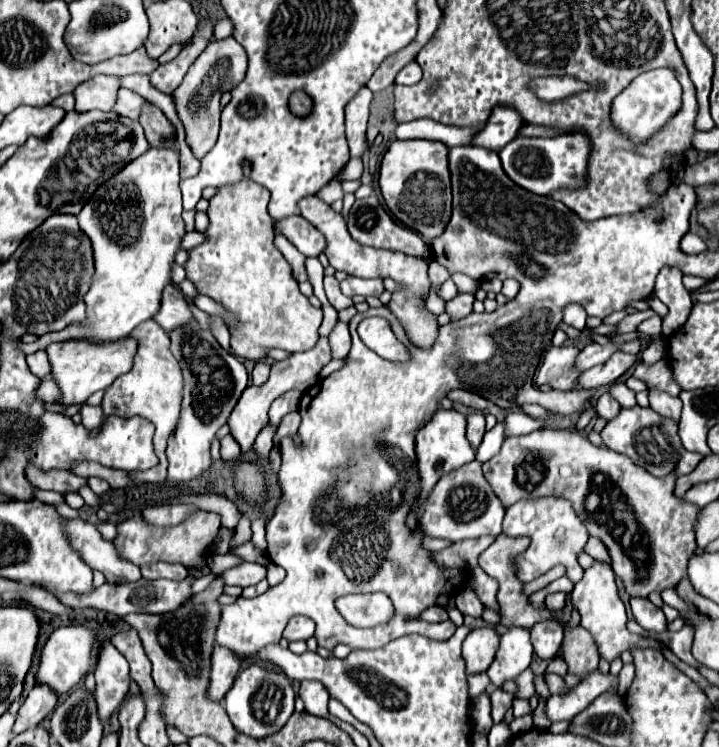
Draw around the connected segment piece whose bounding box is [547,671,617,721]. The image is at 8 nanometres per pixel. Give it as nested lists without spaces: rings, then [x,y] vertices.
[[[595,671],[595,673],[591,673],[591,677],[585,683],[581,681],[571,691],[567,691],[563,695],[551,695],[547,699],[547,717],[551,721],[573,719],[577,713],[581,713],[583,709],[587,709],[587,705],[597,695],[605,693],[611,685],[617,685],[617,681],[611,675],[605,677],[599,671]]]

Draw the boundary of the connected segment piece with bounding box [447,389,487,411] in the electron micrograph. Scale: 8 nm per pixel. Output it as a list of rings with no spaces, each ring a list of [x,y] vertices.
[[[455,389],[455,391],[451,391],[447,397],[449,397],[451,401],[459,401],[461,405],[475,409],[475,411],[487,409],[487,401],[485,401],[483,397],[479,397],[479,395],[475,395],[475,393],[469,393],[469,391],[463,391],[463,389]]]

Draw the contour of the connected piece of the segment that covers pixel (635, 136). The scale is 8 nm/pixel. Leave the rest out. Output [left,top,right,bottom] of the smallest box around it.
[611,69,681,145]

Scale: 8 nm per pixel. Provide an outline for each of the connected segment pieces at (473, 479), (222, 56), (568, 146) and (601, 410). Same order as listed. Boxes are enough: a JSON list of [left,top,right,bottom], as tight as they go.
[[419,461,505,541],[173,37,247,159],[499,135,589,195],[597,393,621,421]]

